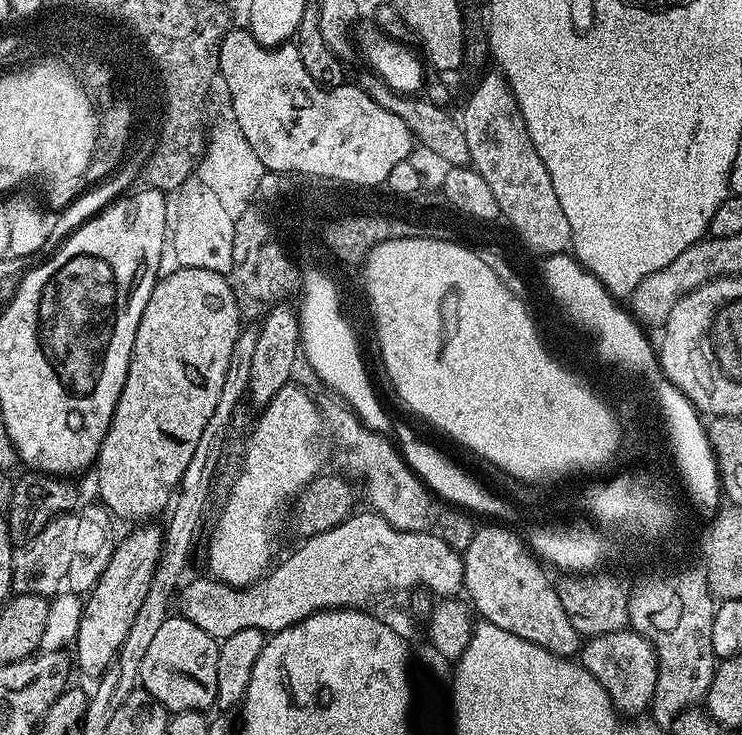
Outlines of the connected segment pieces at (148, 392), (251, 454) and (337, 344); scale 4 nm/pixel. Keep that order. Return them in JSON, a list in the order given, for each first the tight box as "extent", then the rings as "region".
[{"extent":[94,267,242,522],"region":[[[179,267],[172,274],[163,275],[156,283],[154,290],[150,294],[150,299],[146,302],[146,310],[142,310],[142,322],[138,322],[138,334],[134,334],[134,346],[130,354],[130,366],[126,374],[126,382],[122,386],[122,394],[116,403],[114,418],[106,430],[106,438],[102,442],[100,452],[96,455],[94,473],[96,472],[96,488],[100,491],[103,507],[109,513],[121,516],[124,520],[136,520],[132,522],[152,522],[160,511],[167,509],[173,503],[174,493],[180,485],[180,479],[186,472],[186,466],[193,457],[194,450],[197,449],[198,438],[202,435],[202,430],[206,427],[206,422],[210,421],[211,414],[218,403],[222,384],[225,381],[226,370],[230,363],[230,356],[234,351],[235,340],[239,338],[242,329],[240,323],[240,308],[236,294],[232,288],[233,283],[225,273],[218,273],[212,269],[196,269]]]},{"extent":[206,382,326,588],"region":[[[289,382],[284,385],[282,390],[278,390],[278,394],[274,394],[274,398],[269,402],[269,404],[263,405],[260,417],[256,420],[256,425],[252,428],[252,433],[244,440],[244,457],[240,460],[240,473],[232,480],[232,485],[228,488],[228,493],[224,496],[224,505],[220,508],[220,513],[216,516],[216,521],[212,524],[212,533],[208,536],[208,570],[206,570],[207,575],[212,577],[214,580],[220,580],[222,583],[230,584],[235,588],[245,588],[250,584],[255,583],[258,580],[263,579],[269,571],[269,565],[260,564],[260,559],[265,556],[266,559],[275,561],[276,556],[276,531],[280,528],[280,512],[289,511],[290,508],[290,498],[295,498],[299,496],[300,491],[305,488],[308,483],[311,482],[315,476],[321,475],[322,469],[320,468],[324,464],[324,440],[326,444],[326,420],[316,409],[316,404],[314,401],[308,397],[308,392],[304,388],[299,388],[296,382]]]},{"extent":[300,265,392,433],"region":[[[321,265],[312,276],[312,284],[308,284],[308,304],[300,304],[300,342],[306,346],[308,364],[312,372],[332,392],[341,396],[343,403],[372,432],[391,433],[392,420],[386,409],[380,405],[376,397],[376,388],[368,377],[368,368],[364,365],[364,356],[360,353],[360,344],[340,309],[340,294],[328,270]]]}]

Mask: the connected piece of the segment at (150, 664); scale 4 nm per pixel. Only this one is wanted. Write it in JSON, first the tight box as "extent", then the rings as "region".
{"extent":[139,614,220,713],"region":[[[170,614],[162,622],[162,626],[151,639],[146,649],[146,656],[142,658],[139,672],[139,683],[143,691],[150,693],[155,700],[167,708],[169,713],[202,712],[207,713],[216,703],[218,694],[218,654],[220,646],[218,640],[206,633],[201,627],[179,614]]]}

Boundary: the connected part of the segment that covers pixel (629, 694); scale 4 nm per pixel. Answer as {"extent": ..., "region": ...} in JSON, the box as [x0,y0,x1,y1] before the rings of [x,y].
{"extent":[578,630,658,718],"region":[[[631,630],[593,635],[583,641],[578,660],[587,672],[602,682],[618,712],[636,718],[649,711],[652,697],[656,694],[658,662],[656,650],[646,637]]]}

